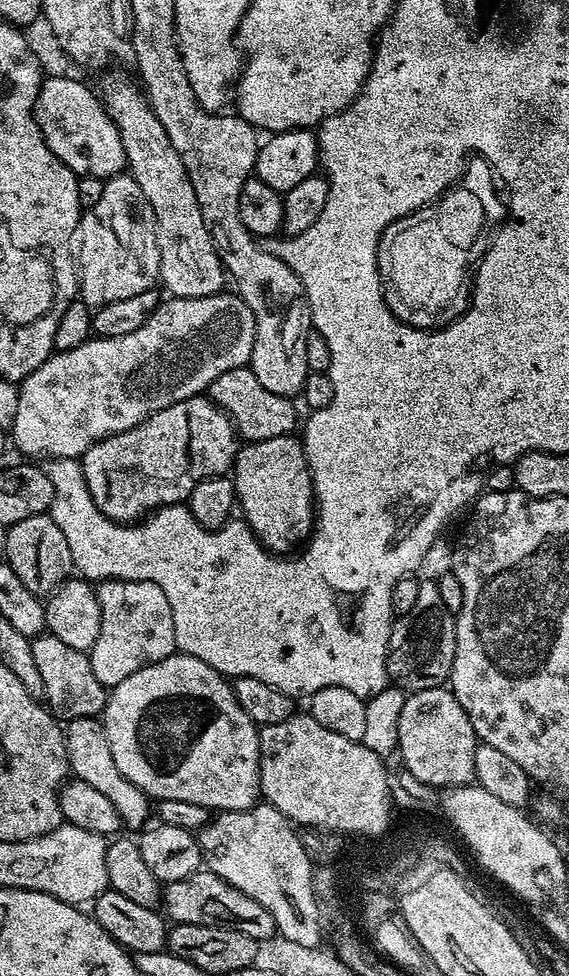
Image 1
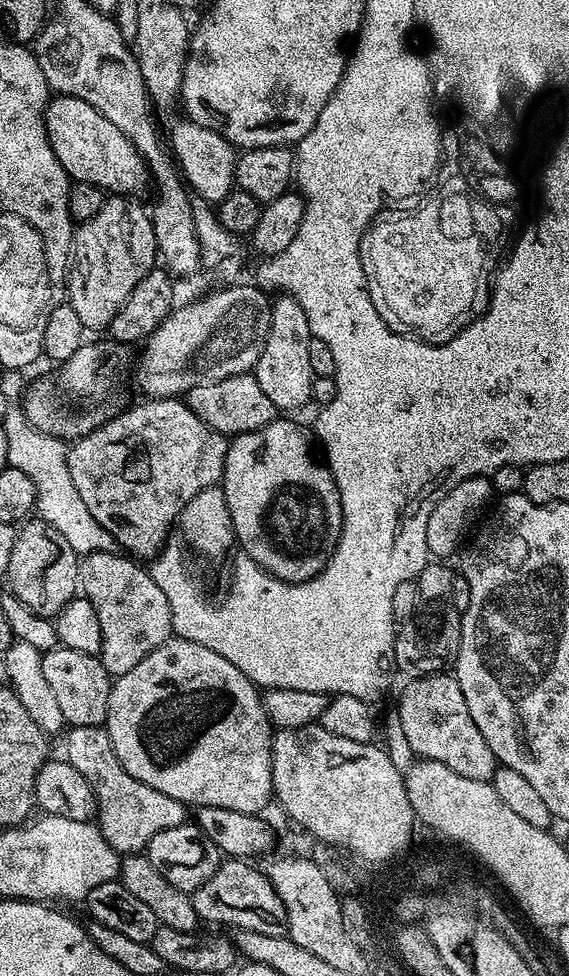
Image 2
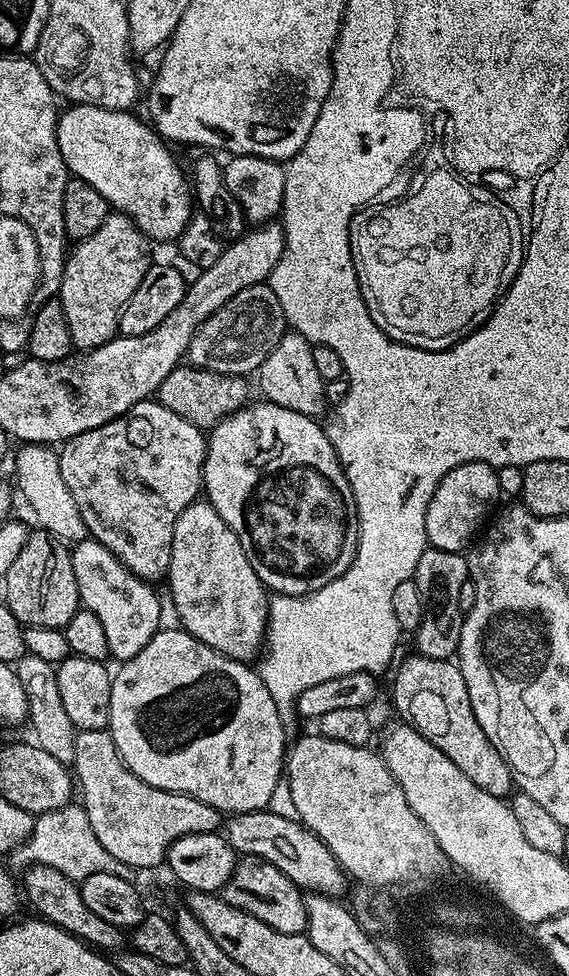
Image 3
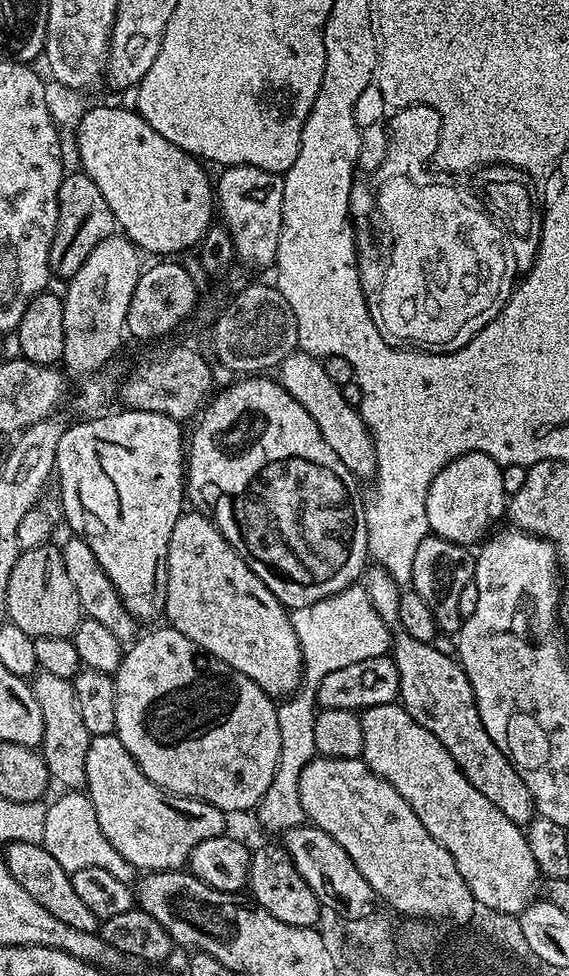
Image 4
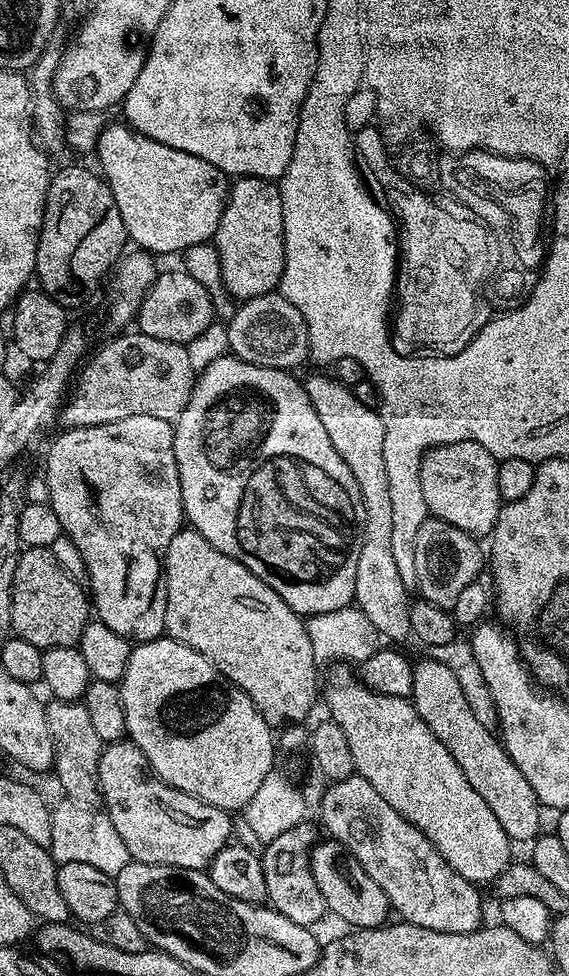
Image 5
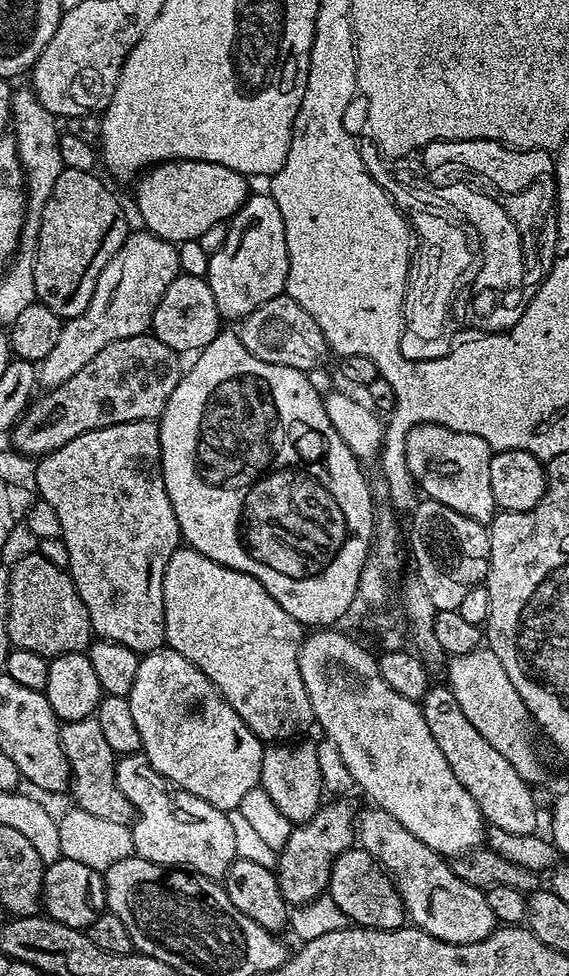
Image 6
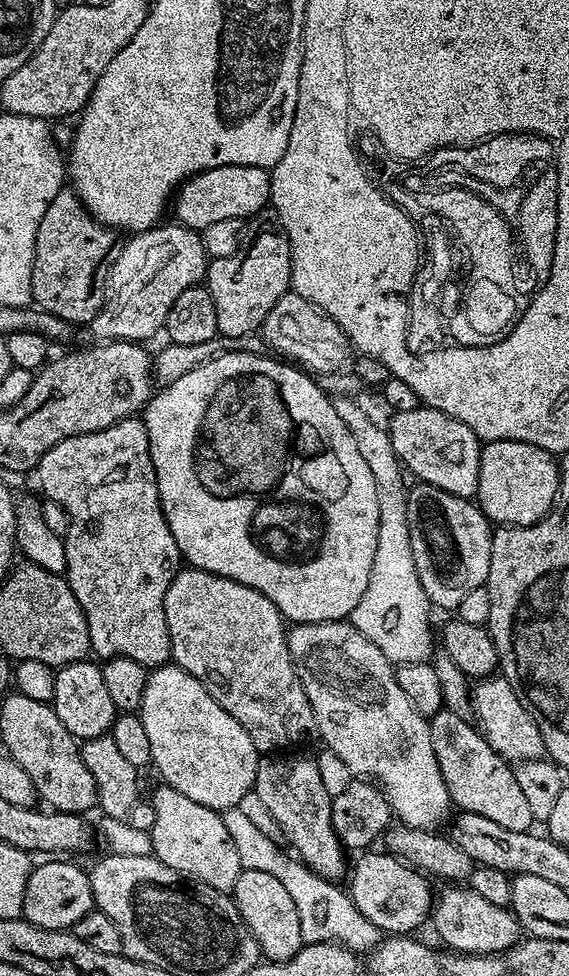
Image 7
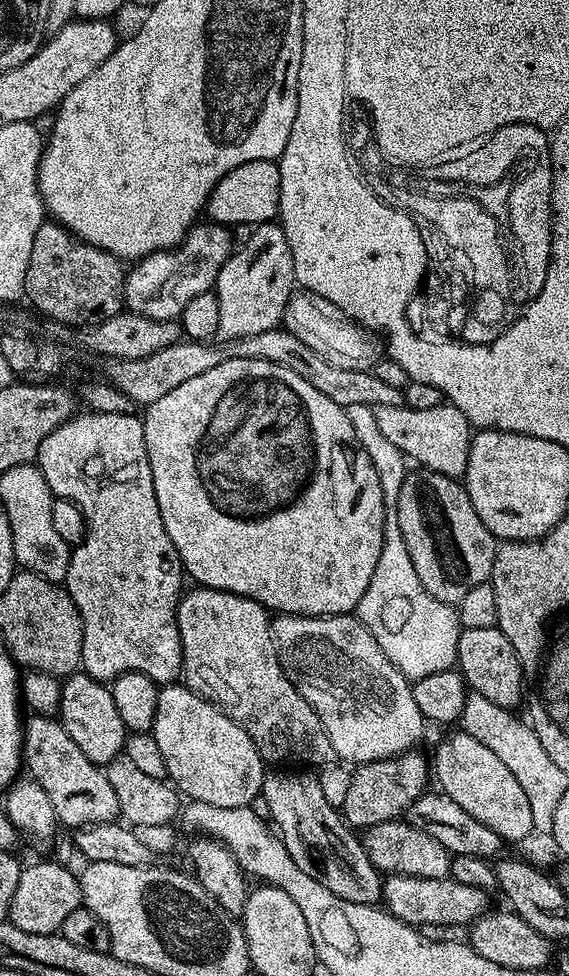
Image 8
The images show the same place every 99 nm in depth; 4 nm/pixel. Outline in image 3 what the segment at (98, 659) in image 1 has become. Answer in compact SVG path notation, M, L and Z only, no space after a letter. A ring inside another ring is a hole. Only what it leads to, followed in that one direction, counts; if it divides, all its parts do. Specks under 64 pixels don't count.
M91 538L71 545L74 582L78 582L81 605L95 614L106 629L108 655L116 662L134 658L150 638L160 631L160 596L147 580L140 580L102 542Z

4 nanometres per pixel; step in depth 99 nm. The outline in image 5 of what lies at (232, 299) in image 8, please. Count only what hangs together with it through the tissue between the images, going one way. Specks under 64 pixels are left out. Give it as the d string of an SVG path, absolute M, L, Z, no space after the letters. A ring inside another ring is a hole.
M257 176L233 179L214 243L222 262L222 282L233 301L243 302L277 291L284 273L284 223L279 183Z

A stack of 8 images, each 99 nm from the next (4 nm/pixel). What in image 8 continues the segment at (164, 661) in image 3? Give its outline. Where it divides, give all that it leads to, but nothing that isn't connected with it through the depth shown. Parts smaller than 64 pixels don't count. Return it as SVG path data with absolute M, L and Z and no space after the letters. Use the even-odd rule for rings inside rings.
M173 682L160 688L156 717L152 723L151 733L152 737L158 742L158 750L162 750L162 762L166 762L166 770L168 771L167 779L169 781L173 780L188 795L187 799L189 801L206 802L210 806L238 806L239 808L246 808L251 805L252 800L256 796L261 795L266 775L266 764L265 761L261 760L260 751L254 746L254 742L246 734L246 730L242 730L227 714L213 706L208 700L203 700L197 692L192 691L191 688L185 686L183 683Z

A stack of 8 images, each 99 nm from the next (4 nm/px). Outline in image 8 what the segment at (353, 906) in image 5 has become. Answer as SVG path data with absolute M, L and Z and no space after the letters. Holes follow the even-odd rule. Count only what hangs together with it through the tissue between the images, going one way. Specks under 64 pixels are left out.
M392 874L383 881L382 904L394 918L413 926L424 926L420 924L468 926L489 907L488 896L489 893L483 888L451 878L418 878Z

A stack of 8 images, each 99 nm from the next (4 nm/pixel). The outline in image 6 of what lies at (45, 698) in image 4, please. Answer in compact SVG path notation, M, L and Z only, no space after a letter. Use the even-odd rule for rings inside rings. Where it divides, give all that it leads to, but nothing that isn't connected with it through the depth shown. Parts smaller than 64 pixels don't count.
M94 718L86 720L66 720L60 725L60 745L70 762L72 782L70 796L73 796L75 807L86 810L86 814L95 814L97 818L106 818L106 822L118 822L131 825L136 819L136 808L118 790L116 781L117 755L110 750L102 729Z

